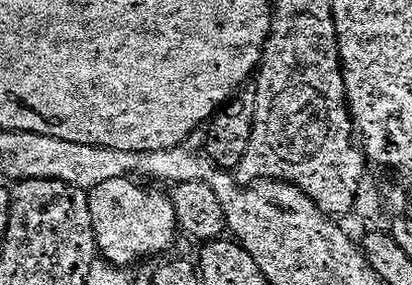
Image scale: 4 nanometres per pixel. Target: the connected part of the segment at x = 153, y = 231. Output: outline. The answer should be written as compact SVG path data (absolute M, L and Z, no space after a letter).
M110 177L90 192L97 249L103 259L121 266L132 266L135 260L170 247L178 233L176 210L169 193L156 188L139 188L136 182L132 178Z

